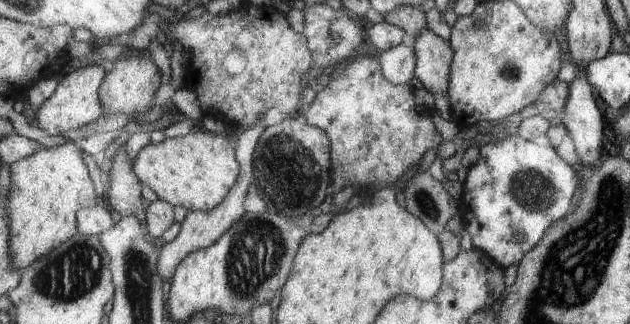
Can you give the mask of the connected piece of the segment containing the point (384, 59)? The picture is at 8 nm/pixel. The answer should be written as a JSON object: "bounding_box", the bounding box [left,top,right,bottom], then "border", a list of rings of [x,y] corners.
{"bounding_box":[377,44,415,84],"border":[[[397,44],[377,55],[382,75],[389,83],[404,84],[414,76],[415,56],[412,47]]]}

